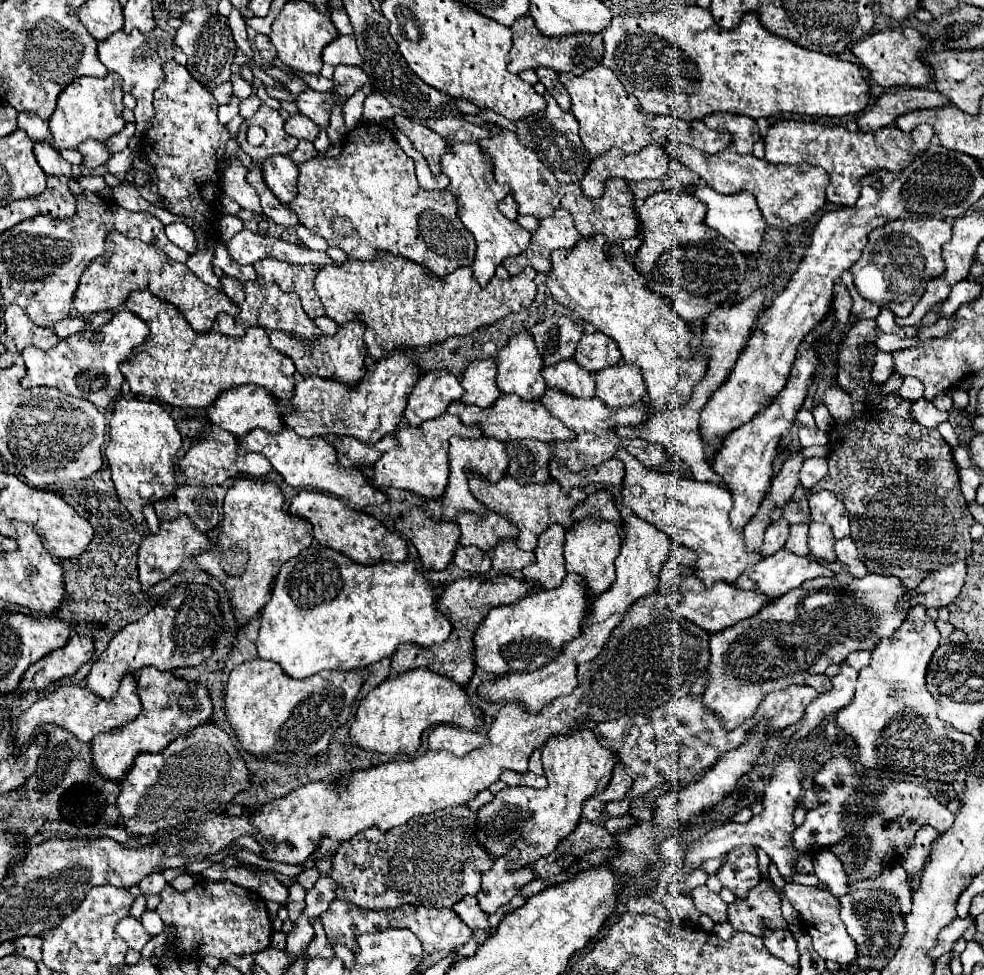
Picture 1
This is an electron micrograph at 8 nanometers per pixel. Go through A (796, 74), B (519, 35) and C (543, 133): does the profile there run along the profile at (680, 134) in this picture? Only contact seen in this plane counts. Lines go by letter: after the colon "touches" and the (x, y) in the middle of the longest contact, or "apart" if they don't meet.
A: touches (640, 104)
B: touches (581, 73)
C: touches (579, 134)

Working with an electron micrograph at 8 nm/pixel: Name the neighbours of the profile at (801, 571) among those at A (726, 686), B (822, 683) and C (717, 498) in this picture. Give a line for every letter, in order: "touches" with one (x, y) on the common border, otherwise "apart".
A: touches (788, 591)
B: apart
C: touches (746, 568)

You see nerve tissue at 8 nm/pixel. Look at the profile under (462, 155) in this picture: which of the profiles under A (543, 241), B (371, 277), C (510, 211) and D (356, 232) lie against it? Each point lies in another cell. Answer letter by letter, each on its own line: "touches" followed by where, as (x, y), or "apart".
A: touches (520, 252)
B: touches (477, 279)
C: touches (502, 211)
D: touches (463, 223)

